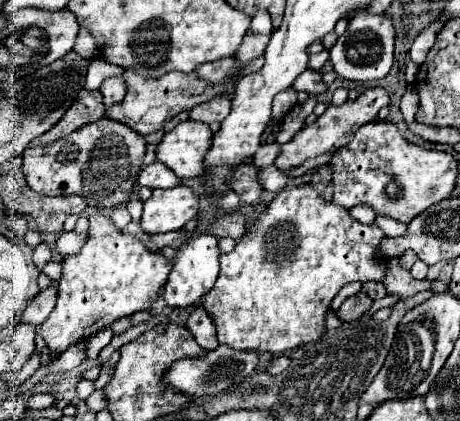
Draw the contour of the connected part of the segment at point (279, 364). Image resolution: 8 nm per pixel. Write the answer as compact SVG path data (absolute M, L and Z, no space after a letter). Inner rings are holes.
M284 354L284 356L278 356L278 358L272 358L272 362L268 364L266 372L272 374L272 376L276 376L276 374L280 374L282 370L286 370L288 364L290 364L290 358L288 358L286 354Z

